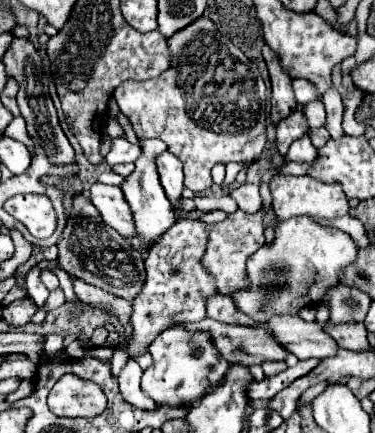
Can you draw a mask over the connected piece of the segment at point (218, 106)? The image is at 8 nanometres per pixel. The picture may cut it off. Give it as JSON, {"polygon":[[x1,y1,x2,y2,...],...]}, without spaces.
{"polygon":[[200,16,194,24,182,28,168,40,172,54,170,68,152,80,136,82,126,80,114,90,114,98,128,116,138,138,160,138,168,144,168,150,178,156,184,164,184,186,192,192,202,192,210,188,210,170,218,162,254,162,260,158,266,146,266,84,260,76,256,60,248,58,218,26]]}

